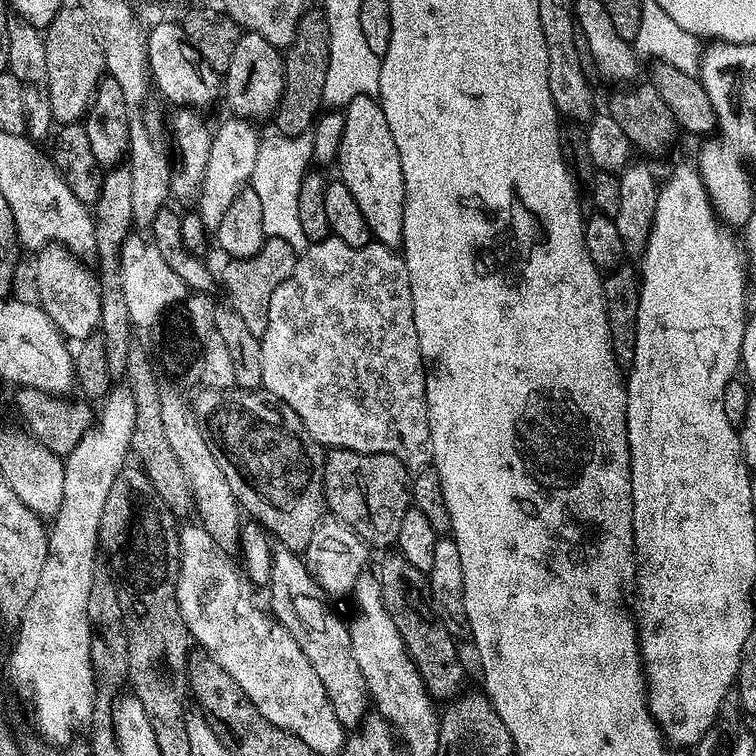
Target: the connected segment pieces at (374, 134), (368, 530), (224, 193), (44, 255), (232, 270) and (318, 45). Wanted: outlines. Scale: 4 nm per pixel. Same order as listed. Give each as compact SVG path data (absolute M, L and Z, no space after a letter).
M356 96L352 101L343 105L344 129L342 130L342 146L338 157L339 179L344 181L344 185L354 194L358 206L362 209L362 218L366 218L366 226L372 232L372 240L378 244L385 244L387 248L399 249L404 238L404 179L402 178L402 162L398 162L398 146L394 146L394 134L390 134L390 125L386 122L386 114L382 114L382 106L376 96Z
M331 449L324 458L324 502L327 511L350 526L365 544L387 549L395 545L398 526L402 526L402 518L406 518L406 510L412 504L410 469L394 454Z
M228 118L220 129L217 127L212 133L210 158L206 158L206 174L202 178L198 197L198 211L209 230L215 230L218 222L222 222L222 214L226 214L230 202L234 202L241 187L252 179L254 158L258 158L258 150L262 143L262 136L256 133L252 124L255 123L248 118Z
M51 243L46 248L41 248L36 256L36 292L40 295L38 304L44 309L45 314L57 326L61 335L72 342L79 342L87 338L90 333L97 331L100 326L100 290L98 280L83 268L81 261L73 256L62 244Z
M270 236L265 239L258 254L245 260L229 259L228 265L221 272L219 270L219 283L224 283L224 292L228 295L227 307L232 308L234 314L242 318L242 322L246 322L250 334L263 336L266 322L270 318L270 298L274 295L274 290L278 290L278 286L282 286L282 282L290 278L297 259L298 254L289 244L282 242L282 238Z
M315 10L305 12L304 17L300 19L296 37L283 53L284 85L274 113L277 128L275 131L279 135L301 136L309 131L317 119L324 101L329 54L328 24L323 15Z

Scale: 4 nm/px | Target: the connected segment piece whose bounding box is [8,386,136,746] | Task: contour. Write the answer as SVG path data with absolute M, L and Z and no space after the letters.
M126 386L113 387L99 408L98 415L88 432L74 446L72 452L63 457L62 506L50 526L46 566L42 566L38 590L34 590L34 594L27 597L23 605L18 625L20 633L16 636L12 657L8 660L8 676L12 679L13 686L18 691L32 696L32 716L36 719L36 728L45 736L41 737L52 746L67 746L73 743L72 732L78 731L84 723L87 725L93 719L94 705L97 703L95 700L98 673L92 667L92 627L86 602L90 594L94 565L97 563L95 560L96 552L98 556L102 506L106 502L106 494L110 494L110 486L114 486L116 475L123 472L126 467L124 459L129 459L130 456L136 417L134 398Z

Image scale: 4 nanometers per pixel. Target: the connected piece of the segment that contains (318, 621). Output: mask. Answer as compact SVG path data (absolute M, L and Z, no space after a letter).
M273 547L270 582L266 586L266 592L267 607L271 615L290 632L294 642L298 642L302 654L306 654L310 666L314 666L322 686L326 686L334 714L338 714L338 720L342 722L344 729L359 729L364 717L369 715L370 697L366 678L362 678L362 670L358 670L358 661L354 658L354 646L350 642L345 617L340 617L328 605L328 593L322 590L322 586L318 586L303 559L288 548Z

